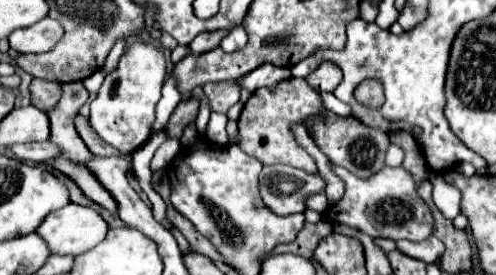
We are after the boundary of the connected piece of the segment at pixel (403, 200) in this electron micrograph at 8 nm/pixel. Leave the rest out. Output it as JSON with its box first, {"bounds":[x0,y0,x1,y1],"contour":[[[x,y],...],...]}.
{"bounds":[326,163,432,241],"contour":[[[332,163],[332,171],[344,181],[346,193],[344,197],[326,211],[326,219],[332,223],[346,223],[370,237],[386,237],[386,239],[410,239],[424,241],[432,235],[432,215],[422,201],[422,197],[414,191],[414,181],[410,173],[402,167],[382,167],[378,173],[360,179]]]}

